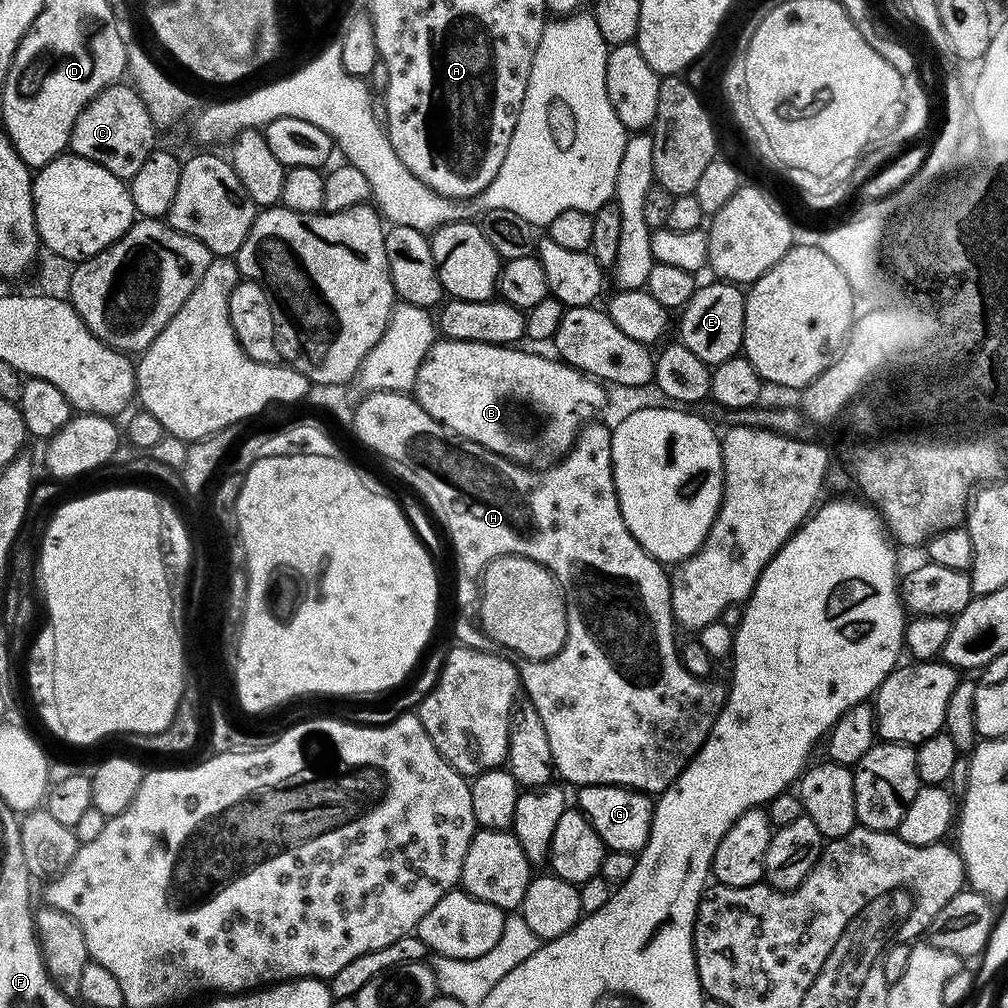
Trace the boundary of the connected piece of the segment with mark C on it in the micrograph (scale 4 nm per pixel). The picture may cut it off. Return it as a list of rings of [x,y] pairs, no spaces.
[[[117,82],[109,88],[103,88],[91,102],[78,114],[78,122],[74,122],[71,151],[90,162],[98,162],[102,170],[110,170],[125,182],[131,182],[134,174],[150,158],[157,147],[156,134],[158,127],[147,112],[142,98],[132,86]]]

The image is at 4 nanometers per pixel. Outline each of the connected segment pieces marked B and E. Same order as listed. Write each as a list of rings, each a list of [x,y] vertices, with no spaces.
[[[440,338],[418,368],[414,395],[430,418],[442,422],[442,426],[454,430],[462,438],[478,442],[478,446],[486,446],[486,450],[505,456],[515,464],[543,470],[565,456],[581,428],[597,419],[596,411],[603,406],[606,391],[601,381],[549,356],[523,352],[520,346]]]
[[[731,282],[701,283],[680,316],[679,343],[686,345],[702,362],[715,366],[741,355],[744,347],[745,293]]]

